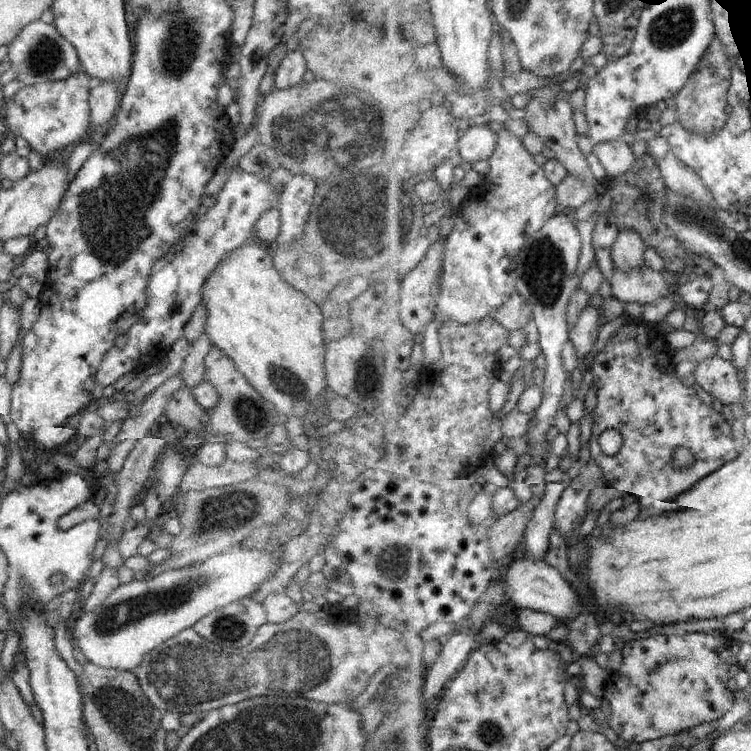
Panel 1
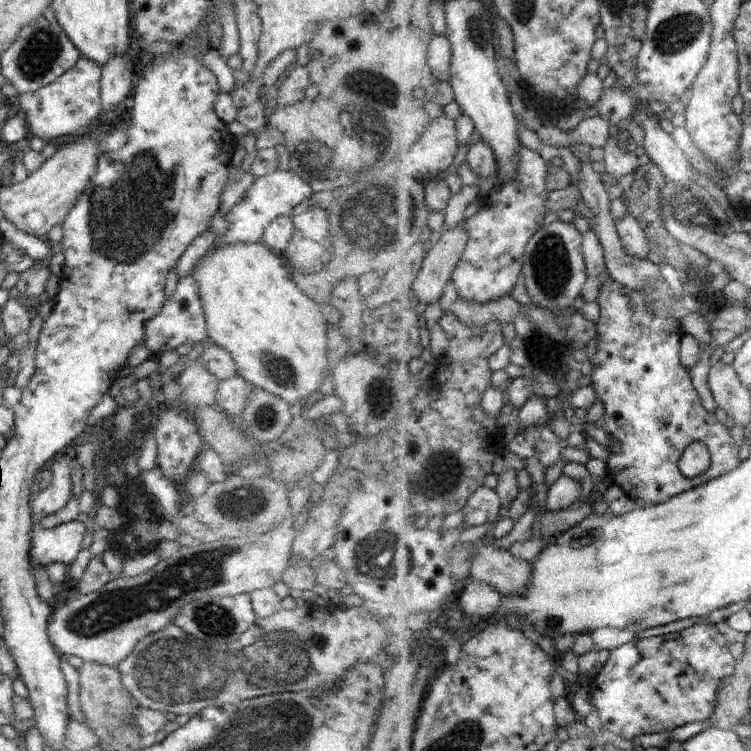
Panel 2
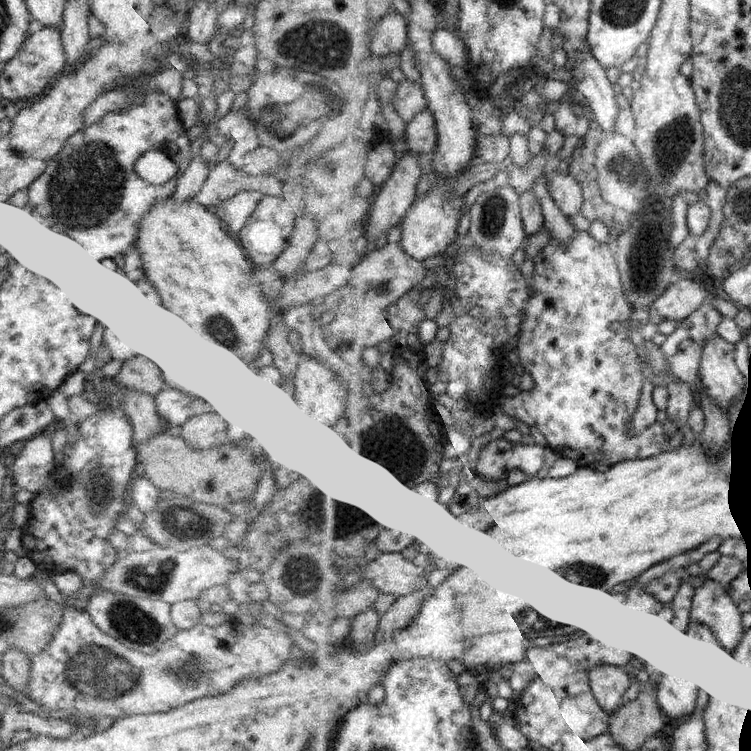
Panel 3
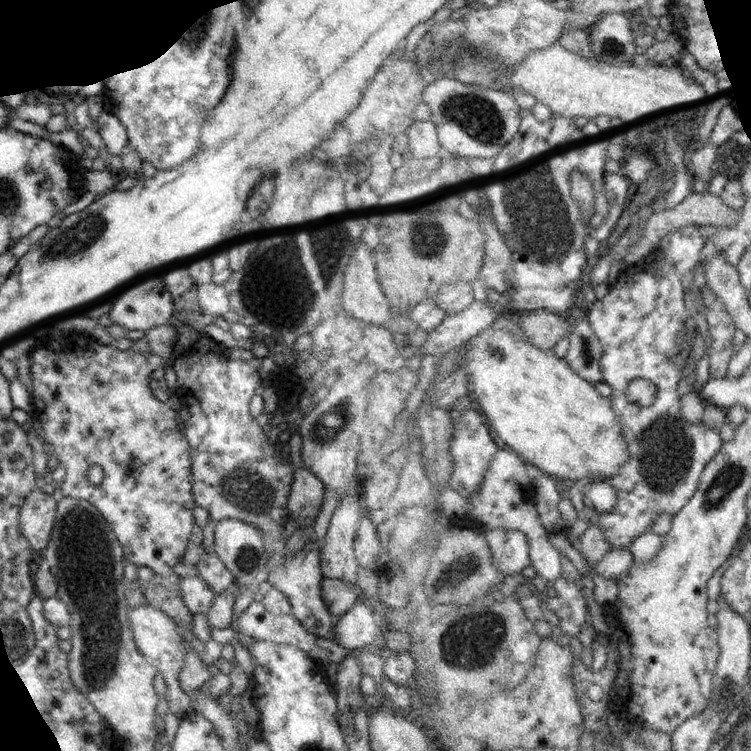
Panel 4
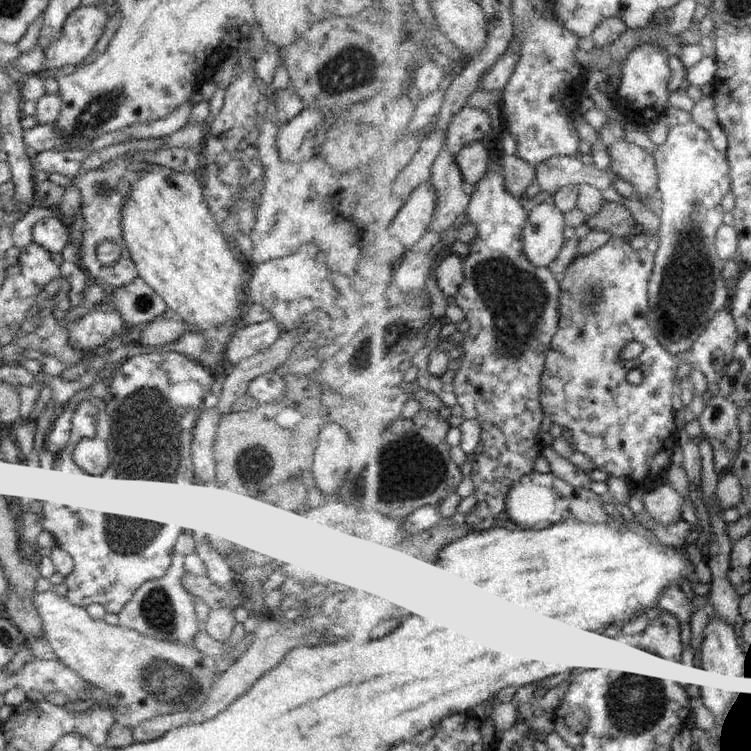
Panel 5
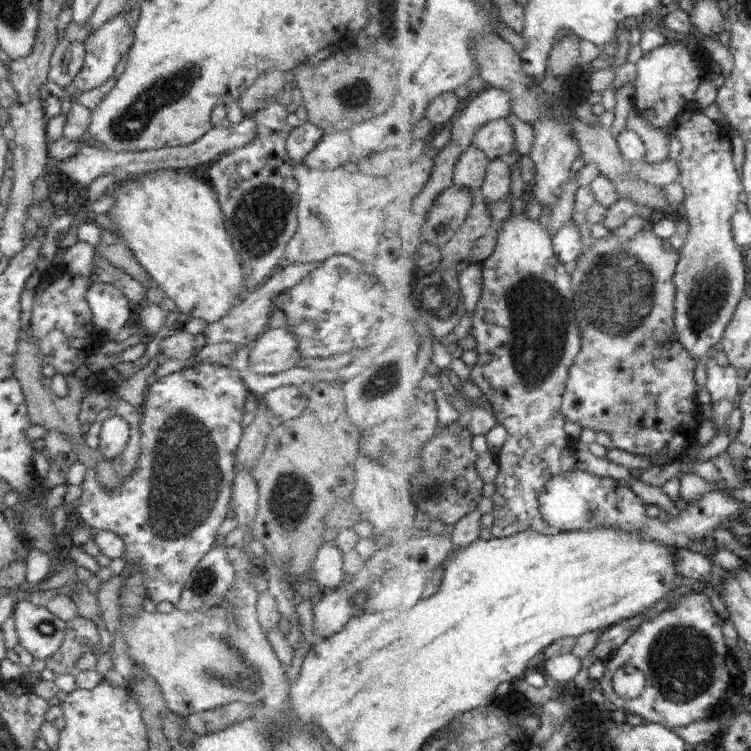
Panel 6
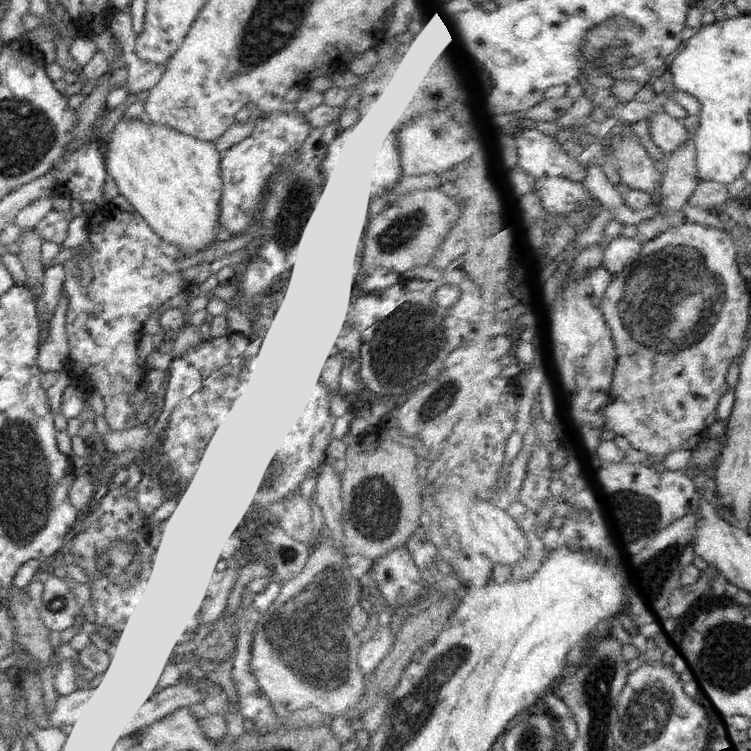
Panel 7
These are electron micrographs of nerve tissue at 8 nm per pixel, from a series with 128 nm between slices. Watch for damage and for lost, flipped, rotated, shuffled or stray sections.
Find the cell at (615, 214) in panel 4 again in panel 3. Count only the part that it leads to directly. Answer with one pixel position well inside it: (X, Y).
(30, 472)

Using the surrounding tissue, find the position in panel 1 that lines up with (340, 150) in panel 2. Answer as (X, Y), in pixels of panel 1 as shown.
(329, 148)

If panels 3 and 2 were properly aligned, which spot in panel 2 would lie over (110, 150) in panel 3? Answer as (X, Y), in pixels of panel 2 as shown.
(150, 172)

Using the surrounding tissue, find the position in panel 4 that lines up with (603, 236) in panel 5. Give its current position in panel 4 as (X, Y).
(179, 578)

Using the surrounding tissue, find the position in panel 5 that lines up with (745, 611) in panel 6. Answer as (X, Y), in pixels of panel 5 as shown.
(704, 629)

